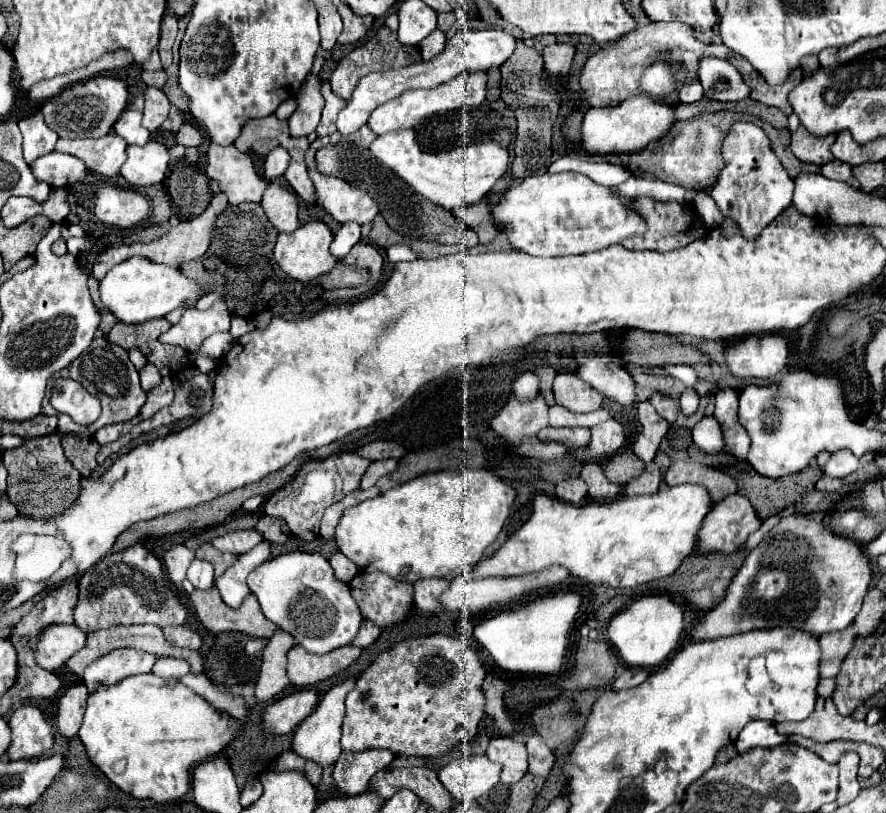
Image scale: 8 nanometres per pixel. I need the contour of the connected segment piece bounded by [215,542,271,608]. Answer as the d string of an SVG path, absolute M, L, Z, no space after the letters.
M261 542L257 544L253 550L237 556L237 560L233 562L231 568L227 568L221 576L215 578L215 588L221 594L221 600L231 606L231 608L239 608L241 600L249 594L249 588L245 586L245 578L247 574L259 566L261 562L265 562L271 556L269 552L269 542Z

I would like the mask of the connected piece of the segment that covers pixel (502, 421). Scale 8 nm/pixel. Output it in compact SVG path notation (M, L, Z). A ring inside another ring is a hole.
M539 394L533 402L523 404L511 398L503 410L491 420L491 428L511 446L521 444L523 438L535 436L547 424L547 404Z

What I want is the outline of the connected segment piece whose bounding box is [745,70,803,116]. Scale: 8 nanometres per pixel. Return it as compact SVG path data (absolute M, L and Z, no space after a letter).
M795 70L795 72L785 80L785 84L781 84L781 86L769 86L769 84L765 84L765 80L761 80L761 76L759 76L757 72L745 76L747 84L753 88L751 98L759 100L759 102L765 104L765 106L779 108L779 110L785 112L787 116L793 112L793 110L791 110L791 104L789 104L789 100L787 100L787 94L793 90L793 86L797 86L797 84L801 82L801 78L803 78L803 76L801 76L801 70Z

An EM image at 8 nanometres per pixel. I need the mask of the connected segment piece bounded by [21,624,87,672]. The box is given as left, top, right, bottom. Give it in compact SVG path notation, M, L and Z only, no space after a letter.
M49 624L37 634L35 644L31 644L31 636L25 636L21 642L33 648L41 668L53 672L85 646L85 638L87 636L73 624Z

